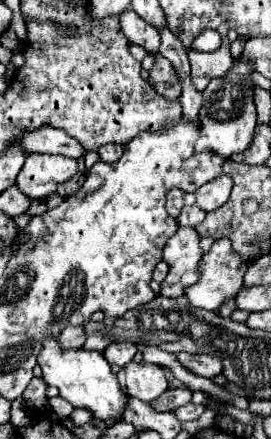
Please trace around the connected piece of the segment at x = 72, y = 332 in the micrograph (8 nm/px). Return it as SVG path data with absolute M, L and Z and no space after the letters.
M68 325L62 333L60 333L60 345L66 345L68 347L82 347L86 341L86 331L84 331L84 325Z

